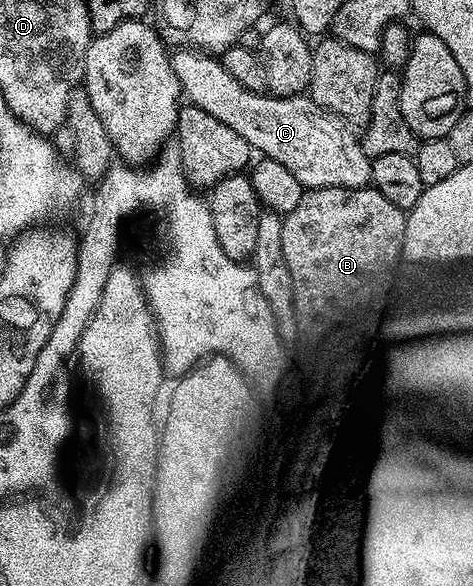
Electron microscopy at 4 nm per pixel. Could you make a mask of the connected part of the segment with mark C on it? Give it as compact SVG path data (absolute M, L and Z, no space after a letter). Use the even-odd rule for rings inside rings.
M180 48L175 53L171 55L172 67L180 81L183 97L191 105L202 108L212 116L218 116L218 120L230 124L230 128L234 128L248 141L253 151L286 164L286 168L290 168L290 172L298 176L301 186L315 188L335 184L364 184L371 179L372 159L364 150L361 135L349 126L347 120L340 114L319 106L312 97L304 94L281 96L251 90L238 84L238 80L224 67L223 61L208 52L201 52L195 48Z

